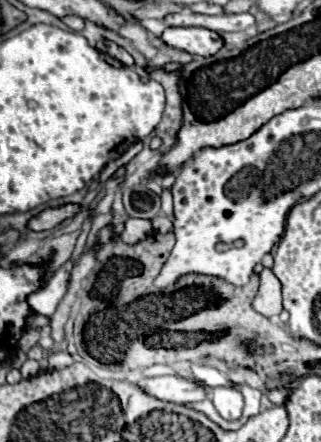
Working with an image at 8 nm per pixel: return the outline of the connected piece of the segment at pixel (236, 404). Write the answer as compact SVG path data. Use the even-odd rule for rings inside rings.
M218 386L212 388L210 398L216 406L216 410L220 412L220 416L224 416L226 420L236 420L242 414L244 408L244 398L242 392L234 386Z

